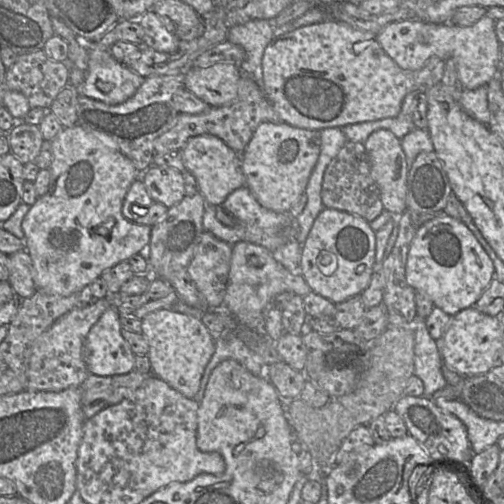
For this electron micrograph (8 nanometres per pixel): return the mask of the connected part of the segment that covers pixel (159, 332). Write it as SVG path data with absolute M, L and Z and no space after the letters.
M160 309L149 313L142 321L142 334L149 350L151 372L187 398L195 398L206 366L215 352L215 339L196 317L173 310Z

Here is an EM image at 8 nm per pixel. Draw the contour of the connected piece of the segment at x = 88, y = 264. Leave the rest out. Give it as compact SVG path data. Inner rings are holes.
M75 125L73 127L64 127L57 135L50 140L53 159L49 167L50 188L49 191L37 199L37 201L30 206L28 213L22 221L22 229L25 237L23 239L24 248L28 251L32 259L34 268L34 282L38 290L47 294L55 294L61 296L71 296L72 294L80 291L91 282L101 276L101 273L119 262L127 261L132 256L139 254L142 250L146 250L151 238L151 227L147 225L136 224L126 219L122 213L122 206L125 196L132 185L137 180L137 170L135 169L132 161L128 159L112 144L105 141L104 137L95 132L84 129L82 126Z

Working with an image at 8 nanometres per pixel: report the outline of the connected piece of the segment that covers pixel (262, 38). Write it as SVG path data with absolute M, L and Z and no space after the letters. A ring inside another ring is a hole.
M274 18L250 20L229 30L227 41L240 45L245 51L245 58L239 64L242 74L251 77L259 85L264 50L276 37Z

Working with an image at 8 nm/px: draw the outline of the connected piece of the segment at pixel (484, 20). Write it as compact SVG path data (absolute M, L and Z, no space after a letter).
M486 14L467 27L449 22L433 24L421 20L399 21L385 26L376 34L376 39L387 55L404 70L418 70L432 56L443 61L452 59L462 87L474 90L486 86L502 68L499 61L501 44L494 25L495 21Z

